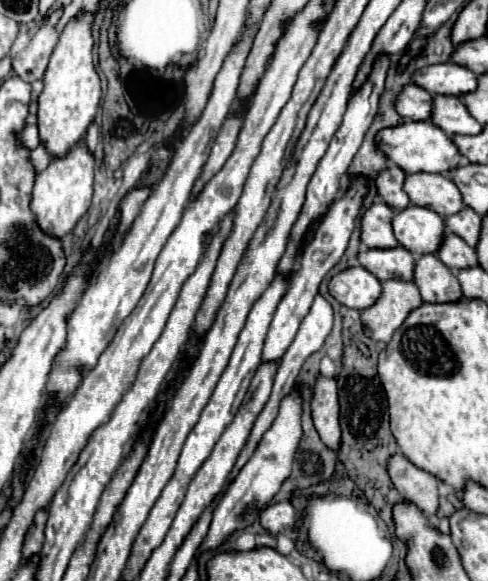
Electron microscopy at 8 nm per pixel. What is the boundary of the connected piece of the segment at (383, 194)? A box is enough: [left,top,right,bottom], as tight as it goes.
[376,164,410,210]

